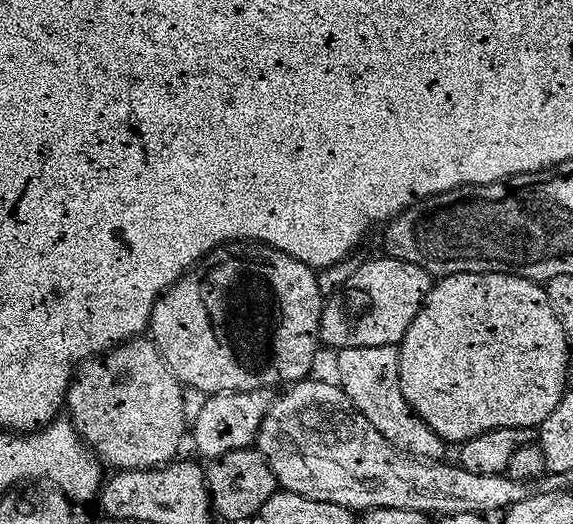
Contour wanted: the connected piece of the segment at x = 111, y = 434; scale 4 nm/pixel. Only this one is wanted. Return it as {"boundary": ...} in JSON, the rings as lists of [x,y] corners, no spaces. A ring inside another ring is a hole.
{"boundary":[[[133,339],[122,341],[119,345],[109,349],[103,355],[97,355],[80,362],[76,367],[76,372],[72,375],[72,382],[68,384],[68,396],[66,398],[66,413],[72,425],[80,432],[80,436],[87,442],[89,448],[105,466],[113,465],[113,470],[121,469],[155,469],[161,465],[167,465],[169,461],[177,456],[180,449],[180,440],[186,437],[186,418],[184,415],[184,389],[180,381],[170,371],[170,367],[162,359],[162,355],[156,349],[156,345],[150,339]]]}

